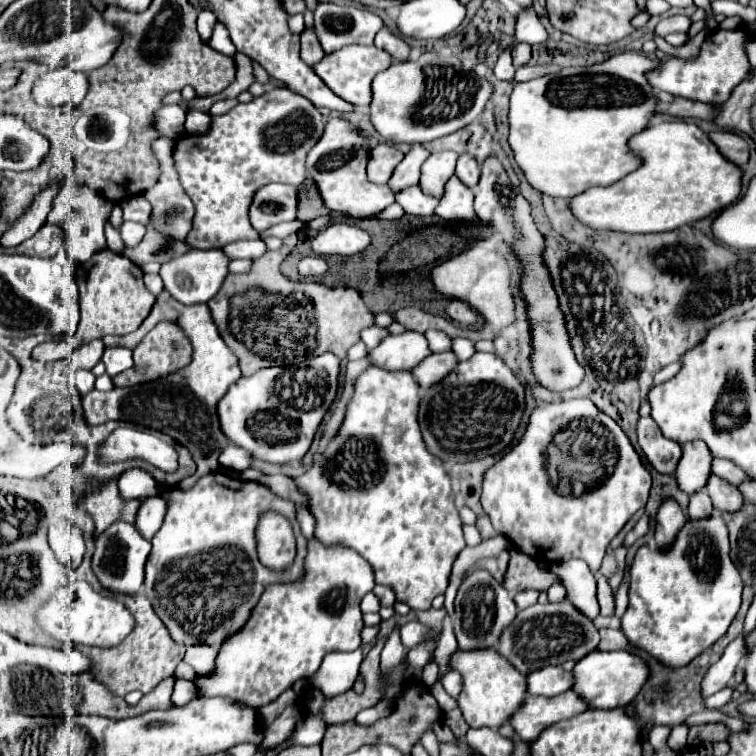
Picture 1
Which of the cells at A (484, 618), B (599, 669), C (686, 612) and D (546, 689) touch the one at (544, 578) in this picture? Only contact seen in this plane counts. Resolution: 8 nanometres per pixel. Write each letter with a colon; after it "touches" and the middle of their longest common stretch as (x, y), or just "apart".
A: touches (506, 589)
B: apart
C: apart
D: apart

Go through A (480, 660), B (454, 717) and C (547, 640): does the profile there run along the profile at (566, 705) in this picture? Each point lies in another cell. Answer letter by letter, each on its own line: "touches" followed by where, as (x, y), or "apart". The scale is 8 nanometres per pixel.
A: touches (517, 707)
B: apart
C: apart

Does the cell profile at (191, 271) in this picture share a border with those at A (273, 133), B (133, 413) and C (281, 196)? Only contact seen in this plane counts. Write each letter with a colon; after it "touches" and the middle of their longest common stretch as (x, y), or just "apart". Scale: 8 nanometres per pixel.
A: touches (204, 249)
B: touches (181, 302)
C: apart

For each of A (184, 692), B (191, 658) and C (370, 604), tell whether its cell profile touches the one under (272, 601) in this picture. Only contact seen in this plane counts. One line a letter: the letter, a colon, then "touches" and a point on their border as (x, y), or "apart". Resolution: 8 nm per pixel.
A: touches (195, 687)
B: touches (213, 665)
C: touches (360, 601)

